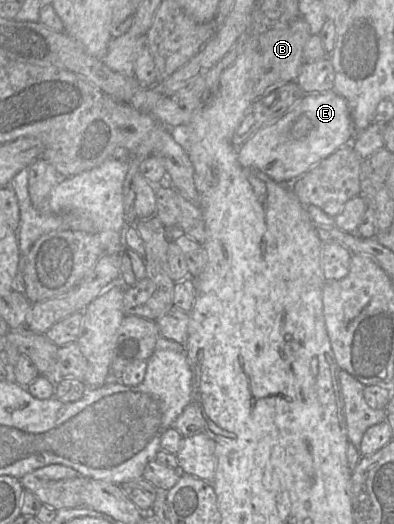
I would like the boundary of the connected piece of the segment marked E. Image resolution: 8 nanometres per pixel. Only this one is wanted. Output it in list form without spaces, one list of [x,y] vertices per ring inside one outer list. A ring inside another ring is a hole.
[[[334,91],[306,93],[281,118],[257,130],[237,148],[243,167],[264,172],[279,183],[289,183],[316,167],[339,148],[351,146],[356,136],[347,101]]]

